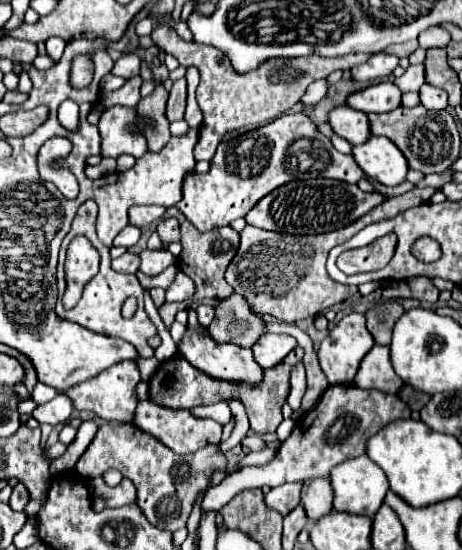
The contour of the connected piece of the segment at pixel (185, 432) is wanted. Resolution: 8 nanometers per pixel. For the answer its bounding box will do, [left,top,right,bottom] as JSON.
[135,400,221,454]

